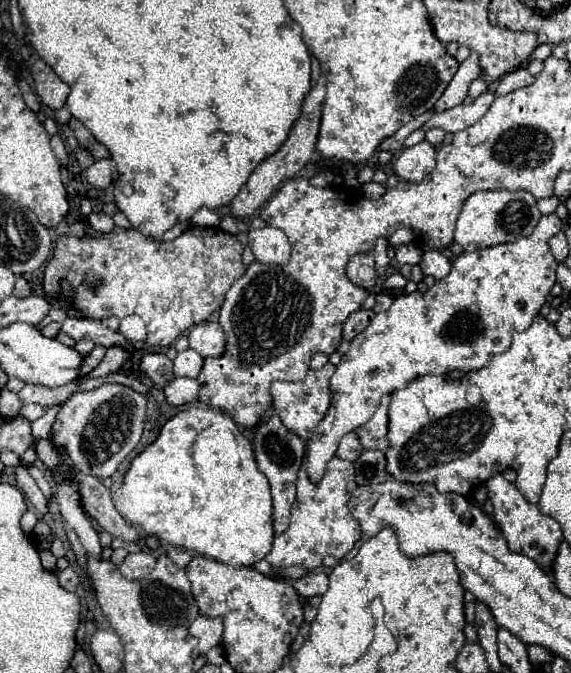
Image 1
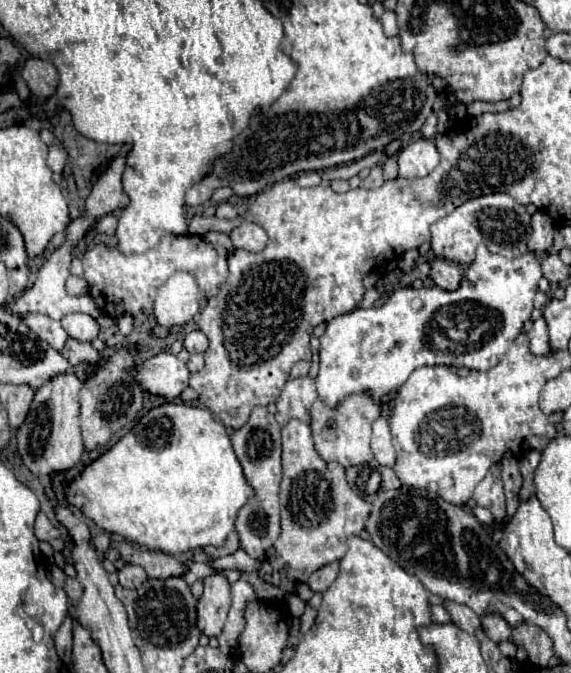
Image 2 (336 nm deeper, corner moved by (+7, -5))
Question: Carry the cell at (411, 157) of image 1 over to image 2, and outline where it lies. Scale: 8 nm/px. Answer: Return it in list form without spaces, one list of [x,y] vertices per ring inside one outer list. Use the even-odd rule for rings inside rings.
[[[419,138],[399,152],[399,176],[421,178],[439,164],[439,152],[431,138]]]

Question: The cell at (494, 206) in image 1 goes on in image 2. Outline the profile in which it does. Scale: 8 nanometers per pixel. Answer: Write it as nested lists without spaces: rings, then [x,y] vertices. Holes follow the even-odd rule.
[[[487,194],[461,204],[449,216],[437,220],[431,226],[431,250],[437,258],[469,266],[475,260],[475,250],[479,244],[485,244],[489,252],[501,254],[509,260],[519,258],[529,252],[529,236],[531,216],[525,210],[525,206],[515,202],[509,194]]]

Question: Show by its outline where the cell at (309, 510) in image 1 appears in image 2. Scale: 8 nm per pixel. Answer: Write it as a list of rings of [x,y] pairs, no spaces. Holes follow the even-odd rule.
[[[291,418],[283,426],[283,480],[281,480],[281,536],[273,544],[273,554],[267,554],[273,570],[289,576],[295,582],[307,582],[307,578],[321,566],[341,560],[347,552],[347,536],[361,534],[371,512],[371,504],[361,500],[345,480],[345,468],[337,462],[325,462],[313,448],[311,428],[307,422]]]

